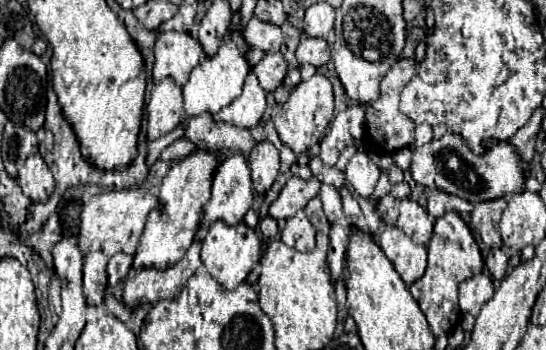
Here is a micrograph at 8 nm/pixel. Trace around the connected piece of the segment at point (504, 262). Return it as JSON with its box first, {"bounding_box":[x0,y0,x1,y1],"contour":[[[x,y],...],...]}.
{"bounding_box":[486,250,508,280],"contour":[[[492,250],[490,256],[486,258],[486,266],[490,276],[494,276],[494,280],[502,280],[506,276],[506,266],[508,266],[508,256],[504,250]]]}

